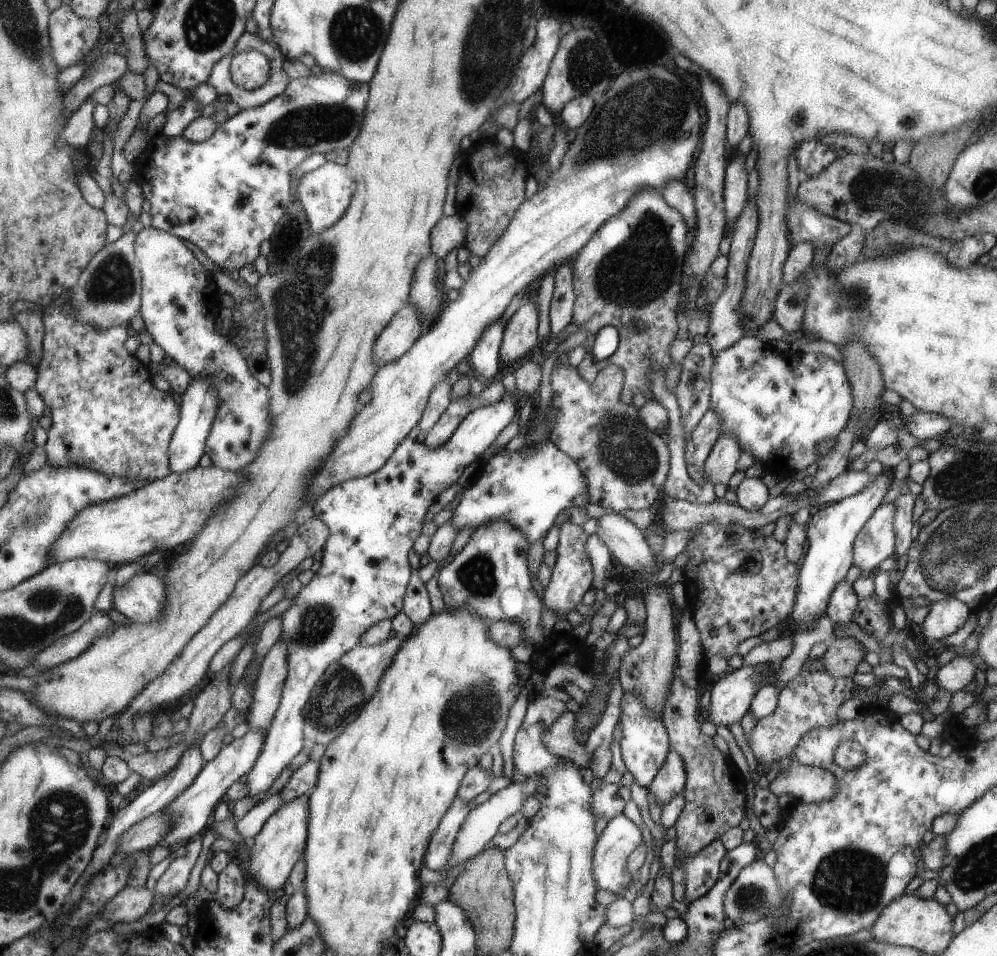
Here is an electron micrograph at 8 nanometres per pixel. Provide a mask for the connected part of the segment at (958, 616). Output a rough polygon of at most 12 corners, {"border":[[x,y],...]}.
{"border":[[957,599],[930,606],[918,625],[923,640],[941,641],[971,614]]}

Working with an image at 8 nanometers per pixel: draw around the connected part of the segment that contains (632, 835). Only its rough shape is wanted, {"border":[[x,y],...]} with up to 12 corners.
{"border":[[622,813],[606,822],[594,850],[600,889],[621,896],[626,860],[641,842]]}

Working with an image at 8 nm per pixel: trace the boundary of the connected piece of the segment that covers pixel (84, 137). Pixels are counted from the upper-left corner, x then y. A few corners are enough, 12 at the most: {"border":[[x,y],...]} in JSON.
{"border":[[87,99],[73,113],[58,140],[65,146],[89,144],[95,105]]}

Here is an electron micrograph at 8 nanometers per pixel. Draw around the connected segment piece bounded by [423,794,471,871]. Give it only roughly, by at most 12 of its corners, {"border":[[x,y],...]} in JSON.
{"border":[[458,794],[425,848],[423,866],[445,866],[469,801]]}

